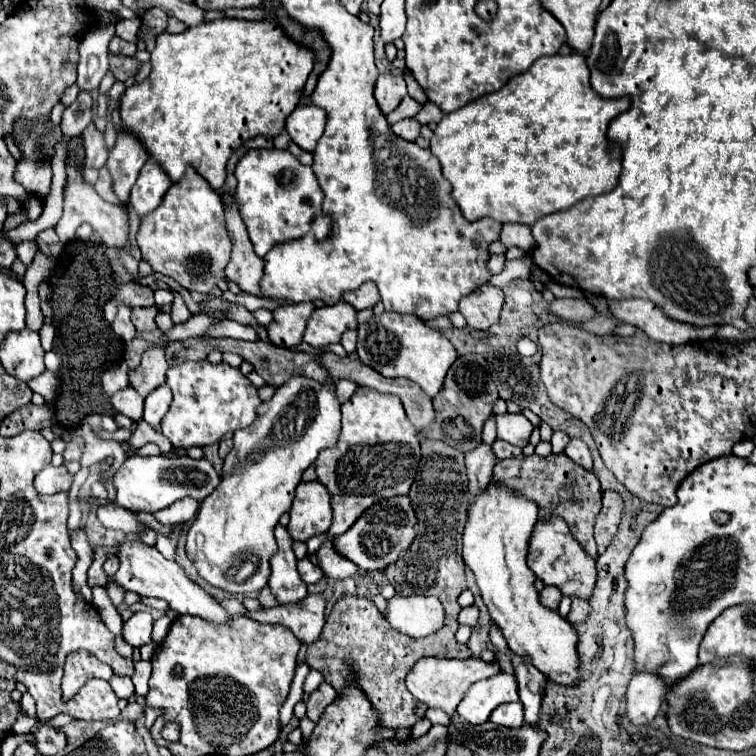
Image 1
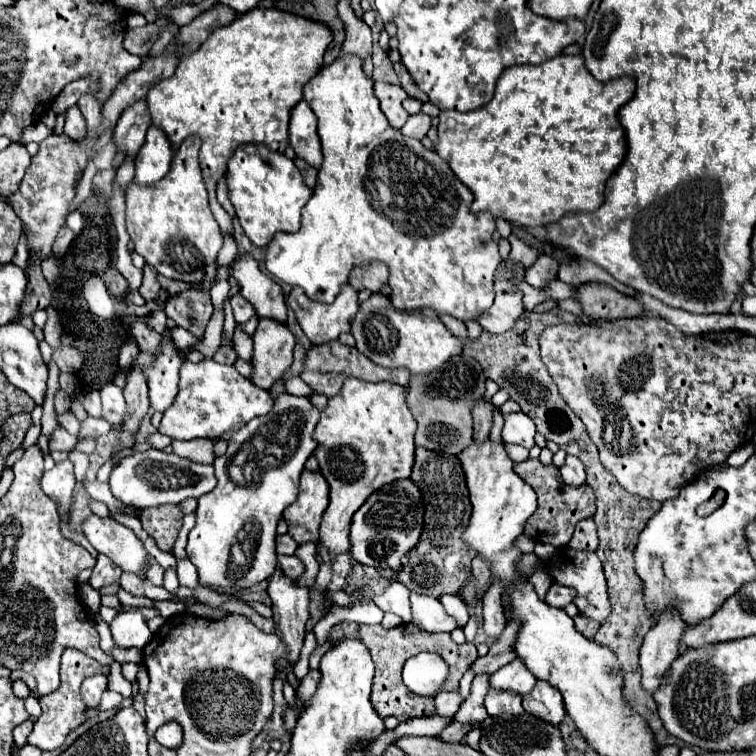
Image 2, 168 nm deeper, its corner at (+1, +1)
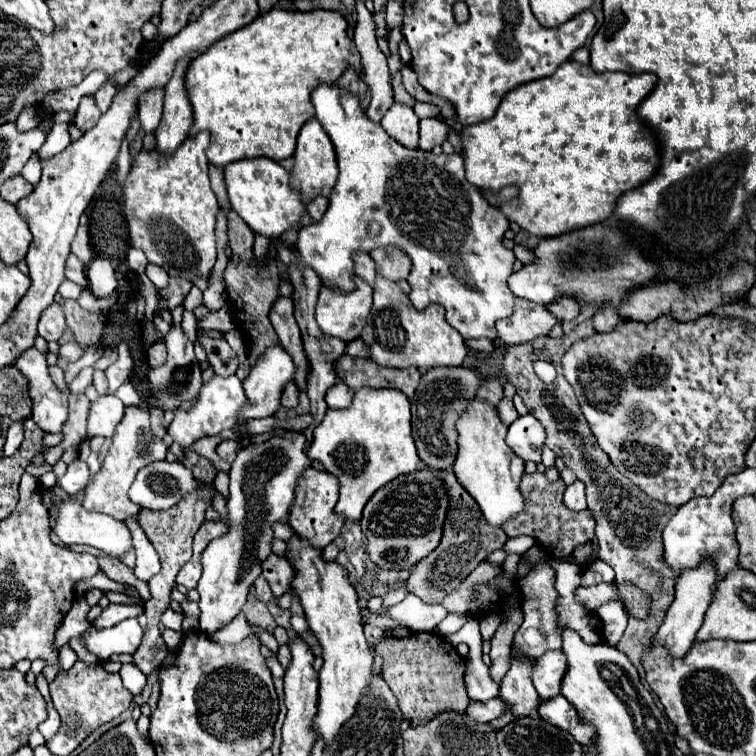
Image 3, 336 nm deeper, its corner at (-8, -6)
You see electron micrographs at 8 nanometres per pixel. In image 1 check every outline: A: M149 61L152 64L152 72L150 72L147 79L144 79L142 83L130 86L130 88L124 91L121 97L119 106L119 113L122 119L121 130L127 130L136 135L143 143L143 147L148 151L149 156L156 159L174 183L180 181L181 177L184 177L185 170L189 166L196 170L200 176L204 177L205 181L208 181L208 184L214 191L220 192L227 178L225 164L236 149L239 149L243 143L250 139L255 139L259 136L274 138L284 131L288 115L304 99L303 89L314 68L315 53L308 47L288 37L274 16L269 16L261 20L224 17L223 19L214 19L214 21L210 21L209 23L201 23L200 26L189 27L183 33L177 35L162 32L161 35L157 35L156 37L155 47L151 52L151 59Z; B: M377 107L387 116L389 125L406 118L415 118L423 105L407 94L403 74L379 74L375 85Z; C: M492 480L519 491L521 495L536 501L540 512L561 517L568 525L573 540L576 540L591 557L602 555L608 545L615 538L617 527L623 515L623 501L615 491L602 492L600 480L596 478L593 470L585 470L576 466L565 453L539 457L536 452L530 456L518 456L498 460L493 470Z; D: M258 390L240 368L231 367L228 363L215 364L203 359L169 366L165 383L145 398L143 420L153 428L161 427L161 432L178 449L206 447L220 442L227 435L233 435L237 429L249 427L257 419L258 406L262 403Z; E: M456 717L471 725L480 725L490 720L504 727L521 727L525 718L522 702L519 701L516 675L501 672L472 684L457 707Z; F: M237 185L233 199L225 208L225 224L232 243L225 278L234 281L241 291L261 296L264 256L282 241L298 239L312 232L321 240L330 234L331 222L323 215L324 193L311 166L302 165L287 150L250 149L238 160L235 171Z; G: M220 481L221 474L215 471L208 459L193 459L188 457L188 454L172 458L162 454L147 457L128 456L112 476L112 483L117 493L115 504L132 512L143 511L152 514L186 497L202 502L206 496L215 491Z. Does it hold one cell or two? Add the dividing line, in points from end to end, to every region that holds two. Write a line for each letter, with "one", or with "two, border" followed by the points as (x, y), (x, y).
A: one
B: two, border (406, 93), (395, 109), (386, 115)
C: two, border (603, 492), (601, 496), (602, 504), (593, 519), (592, 527), (597, 555)
D: two, border (165, 383), (169, 386), (172, 399), (160, 421), (161, 426)
E: two, border (518, 701), (503, 702), (496, 706), (489, 714), (489, 719)
F: two, border (233, 198), (253, 250), (262, 258)
G: one

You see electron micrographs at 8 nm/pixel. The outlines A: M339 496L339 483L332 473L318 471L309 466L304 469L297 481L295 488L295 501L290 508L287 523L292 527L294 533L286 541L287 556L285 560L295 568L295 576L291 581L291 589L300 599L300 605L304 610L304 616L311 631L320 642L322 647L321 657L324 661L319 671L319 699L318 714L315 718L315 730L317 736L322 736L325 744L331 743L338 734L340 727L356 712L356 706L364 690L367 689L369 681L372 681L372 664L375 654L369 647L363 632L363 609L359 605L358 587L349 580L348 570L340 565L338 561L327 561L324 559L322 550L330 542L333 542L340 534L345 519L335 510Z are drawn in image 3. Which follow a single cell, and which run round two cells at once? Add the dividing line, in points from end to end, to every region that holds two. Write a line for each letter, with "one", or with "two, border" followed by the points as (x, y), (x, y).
A: two, border (294, 532), (308, 541), (321, 550)

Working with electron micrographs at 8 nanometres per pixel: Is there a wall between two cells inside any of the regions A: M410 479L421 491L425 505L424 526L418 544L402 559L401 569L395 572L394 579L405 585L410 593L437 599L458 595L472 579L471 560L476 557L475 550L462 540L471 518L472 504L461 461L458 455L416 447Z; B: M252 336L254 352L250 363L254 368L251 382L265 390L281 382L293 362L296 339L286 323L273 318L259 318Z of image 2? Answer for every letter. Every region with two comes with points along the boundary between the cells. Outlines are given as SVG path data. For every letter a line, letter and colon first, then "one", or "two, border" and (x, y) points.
A: one
B: one

